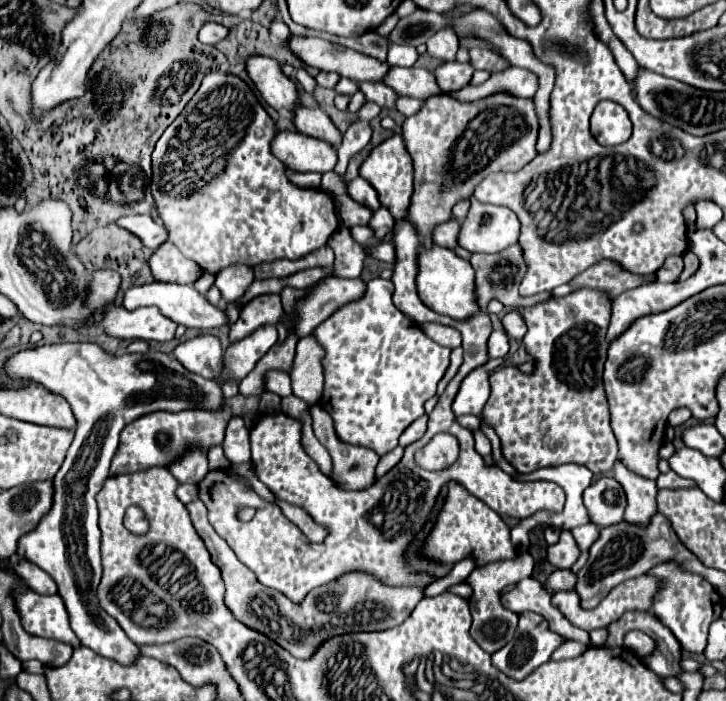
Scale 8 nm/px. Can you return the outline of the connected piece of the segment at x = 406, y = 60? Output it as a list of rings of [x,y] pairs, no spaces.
[[[391,42],[391,46],[389,46],[389,56],[387,56],[387,64],[411,68],[417,58],[419,58],[419,54],[417,54],[415,48],[411,48],[411,46],[401,46],[401,44]]]

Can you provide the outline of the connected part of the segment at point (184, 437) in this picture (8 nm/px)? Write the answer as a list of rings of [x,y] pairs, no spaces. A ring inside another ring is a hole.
[[[237,394],[229,400],[223,400],[223,408],[219,412],[193,408],[193,410],[183,410],[183,412],[151,412],[137,418],[135,422],[127,424],[121,432],[121,442],[111,462],[111,476],[139,472],[151,466],[167,466],[173,460],[177,460],[177,456],[193,444],[201,444],[205,448],[209,448],[211,444],[221,444],[225,438],[227,422],[233,416],[243,416],[243,414],[249,414],[251,410],[255,412],[259,406],[259,400],[261,396],[245,398]]]

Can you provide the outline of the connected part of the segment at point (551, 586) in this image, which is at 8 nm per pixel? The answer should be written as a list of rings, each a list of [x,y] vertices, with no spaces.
[[[556,570],[549,576],[547,582],[543,586],[548,592],[554,594],[559,591],[573,590],[576,581],[576,574],[571,572],[571,570]]]

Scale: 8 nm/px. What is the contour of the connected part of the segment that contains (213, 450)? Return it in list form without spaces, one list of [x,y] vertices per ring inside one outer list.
[[[221,445],[212,446],[208,451],[208,466],[210,470],[224,470],[230,467],[230,462],[224,455]]]

